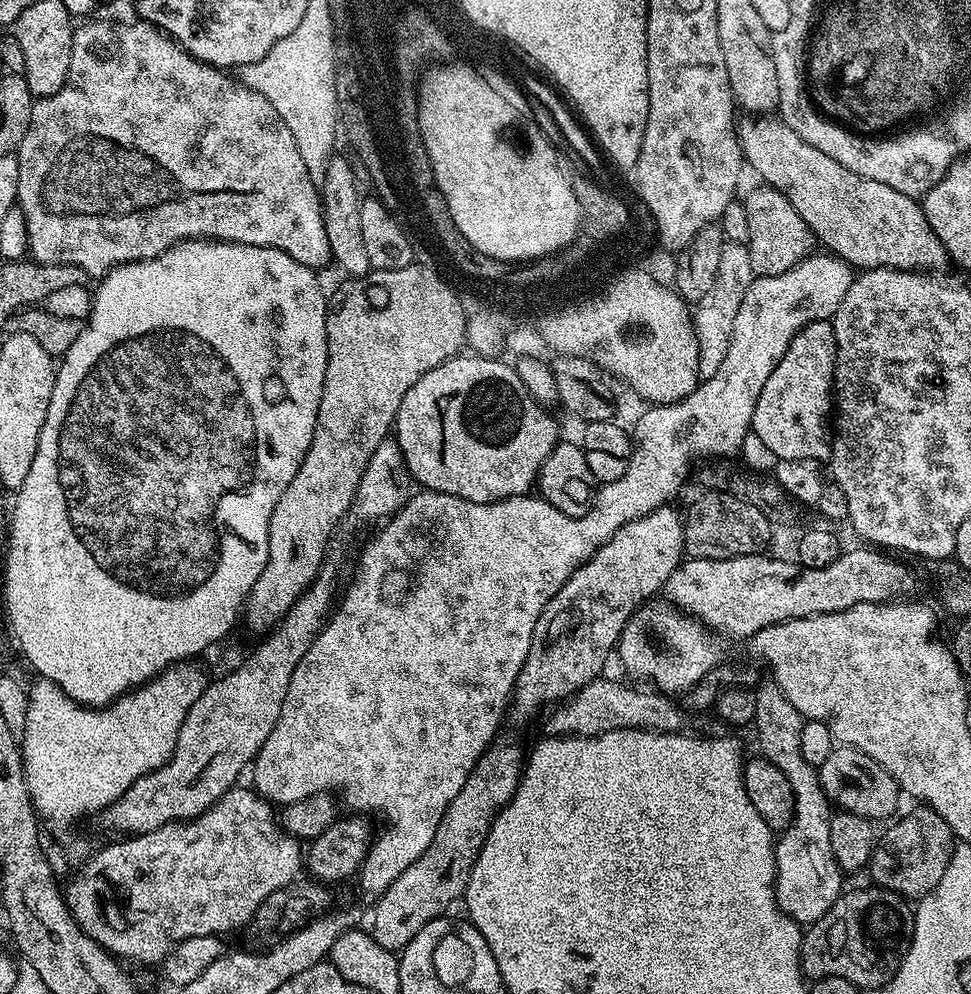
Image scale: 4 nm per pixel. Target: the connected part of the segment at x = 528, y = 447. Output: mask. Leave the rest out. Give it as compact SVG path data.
M457 354L451 360L447 360L446 363L439 364L434 370L422 374L422 378L418 378L418 382L414 382L414 386L410 386L410 390L406 390L406 394L402 398L402 406L398 406L394 425L394 439L396 445L402 450L402 458L410 470L413 481L424 490L445 492L451 496L461 496L470 502L482 502L483 504L531 493L537 483L540 467L543 466L546 458L553 452L561 439L560 428L556 425L555 418L548 413L549 409L531 396L530 391L527 390L511 363L503 364L502 361L492 360L496 358L489 358L484 354L464 355Z

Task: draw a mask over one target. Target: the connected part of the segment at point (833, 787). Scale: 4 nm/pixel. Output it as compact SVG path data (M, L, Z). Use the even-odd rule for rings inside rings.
M847 746L833 747L830 758L822 762L818 771L822 790L837 809L853 812L873 822L884 819L887 821L897 815L896 807L899 806L900 799L902 799L900 787L894 782L890 773L882 770L882 766L874 762L874 758L862 754L862 750Z

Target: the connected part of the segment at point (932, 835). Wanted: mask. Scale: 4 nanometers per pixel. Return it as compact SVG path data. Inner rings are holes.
M916 806L913 812L902 816L892 822L897 824L889 823L889 828L884 833L879 833L872 848L871 883L875 887L890 890L909 902L918 902L930 894L938 882L942 882L942 874L946 874L946 866L950 866L954 837L950 826L946 826L944 819L933 808Z

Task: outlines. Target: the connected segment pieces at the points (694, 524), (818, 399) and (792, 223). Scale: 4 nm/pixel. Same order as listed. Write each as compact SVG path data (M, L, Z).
M711 490L705 491L704 496L700 496L692 505L688 508L688 516L683 517L684 521L684 550L689 557L695 558L697 560L725 560L726 558L742 558L743 556L758 556L765 551L764 548L772 540L772 528L774 528L773 521L768 519L767 512L758 510L758 506L750 506L748 500L742 499L740 496L735 496L734 494L726 494L725 492L713 492Z
M815 320L810 322L786 346L786 354L774 366L774 374L766 378L766 386L762 386L762 394L758 394L758 402L754 406L752 432L764 443L768 452L773 452L776 460L811 460L827 461L832 455L830 439L830 421L834 416L834 381L836 378L836 339L831 320Z
M767 186L759 187L742 200L746 206L746 219L750 226L750 238L747 242L750 266L756 276L786 274L790 266L813 255L814 237L802 214L798 214L798 210L790 206L790 202L782 193Z

